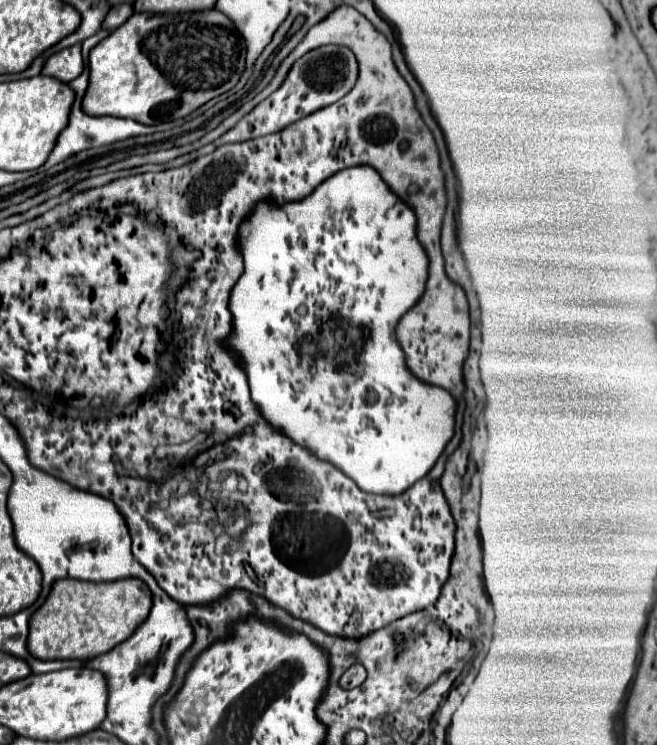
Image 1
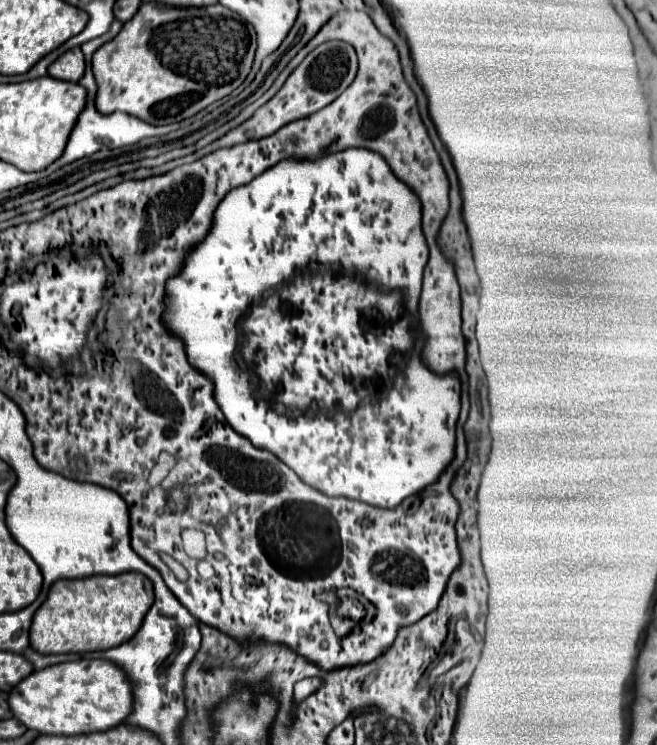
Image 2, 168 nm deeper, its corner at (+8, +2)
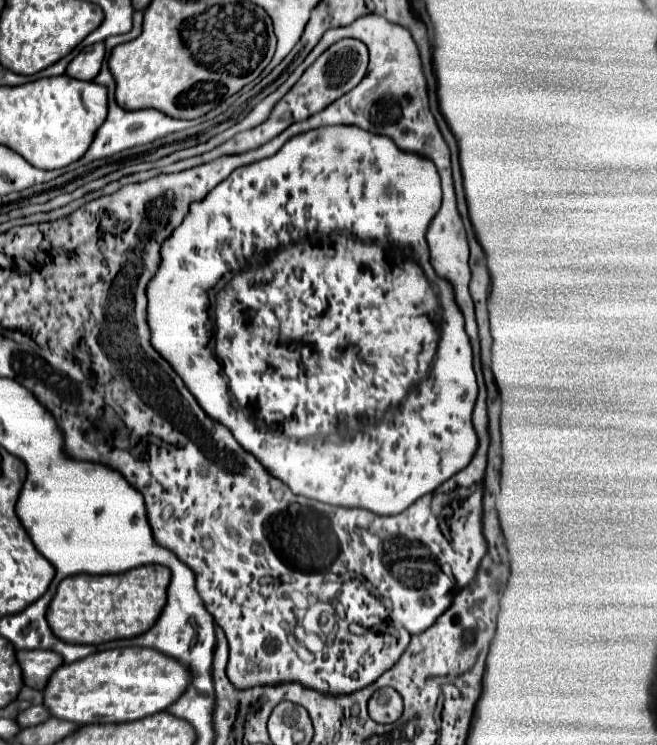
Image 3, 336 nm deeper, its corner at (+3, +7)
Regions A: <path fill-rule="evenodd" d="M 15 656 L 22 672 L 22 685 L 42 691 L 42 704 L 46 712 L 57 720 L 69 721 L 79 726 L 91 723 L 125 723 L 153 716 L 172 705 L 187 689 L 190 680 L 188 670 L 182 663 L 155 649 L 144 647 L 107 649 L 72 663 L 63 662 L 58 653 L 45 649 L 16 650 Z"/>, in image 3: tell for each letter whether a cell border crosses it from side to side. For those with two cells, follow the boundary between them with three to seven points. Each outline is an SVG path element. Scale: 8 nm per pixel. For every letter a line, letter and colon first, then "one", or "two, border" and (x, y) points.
A: two, border (63, 663), (52, 671), (42, 690)

